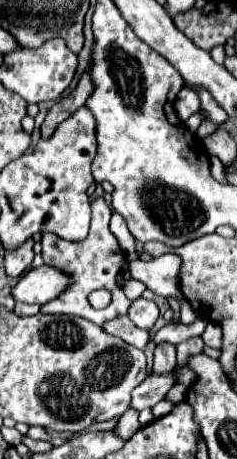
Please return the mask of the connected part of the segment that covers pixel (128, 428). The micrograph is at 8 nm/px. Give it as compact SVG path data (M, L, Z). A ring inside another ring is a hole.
M127 411L119 421L117 421L117 425L115 425L115 433L119 433L119 437L123 437L125 441L135 433L135 431L139 431L141 429L141 425L139 425L139 421L137 421L137 417L139 417L139 413L135 413L135 411Z

